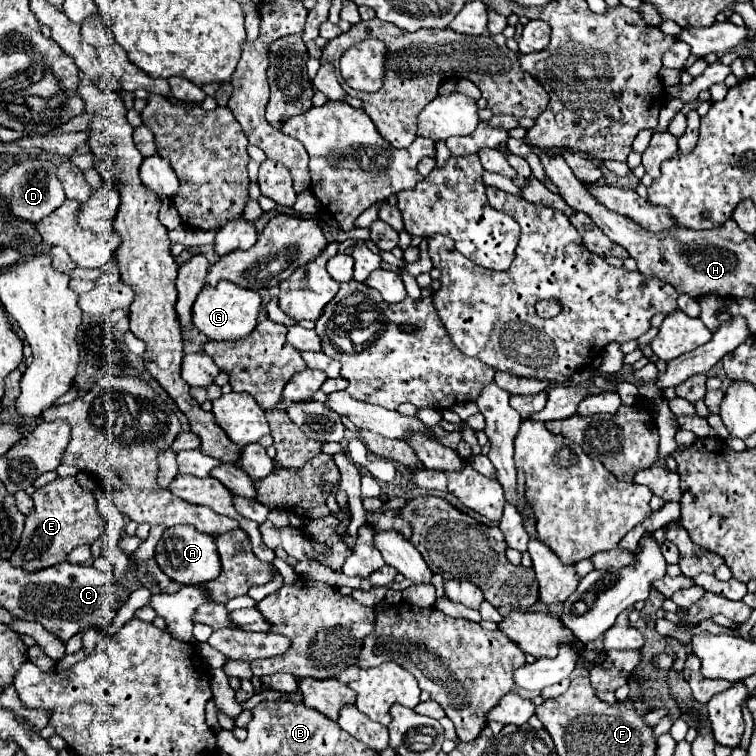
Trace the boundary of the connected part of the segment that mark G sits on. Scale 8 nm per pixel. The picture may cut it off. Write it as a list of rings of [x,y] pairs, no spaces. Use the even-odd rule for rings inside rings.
[[[221,280],[217,286],[203,286],[203,290],[199,292],[193,304],[193,324],[209,340],[239,340],[241,336],[249,336],[249,332],[253,332],[253,328],[257,326],[259,310],[261,296],[257,292]]]

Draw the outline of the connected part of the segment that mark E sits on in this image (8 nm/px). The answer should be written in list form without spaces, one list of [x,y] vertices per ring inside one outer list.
[[[57,478],[33,492],[35,512],[25,520],[25,530],[9,562],[27,572],[37,572],[67,560],[67,554],[79,544],[93,544],[105,530],[105,520],[97,510],[91,492],[77,486],[75,478]]]

